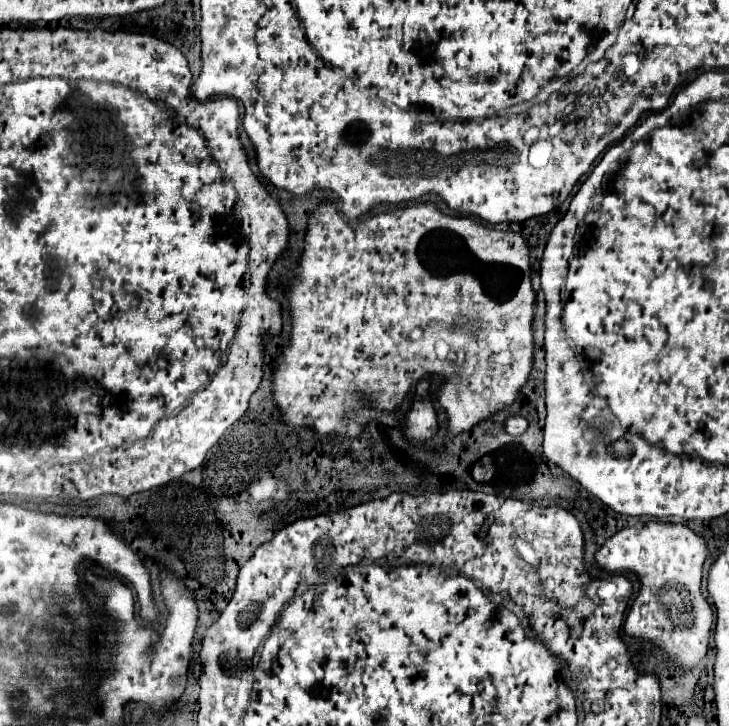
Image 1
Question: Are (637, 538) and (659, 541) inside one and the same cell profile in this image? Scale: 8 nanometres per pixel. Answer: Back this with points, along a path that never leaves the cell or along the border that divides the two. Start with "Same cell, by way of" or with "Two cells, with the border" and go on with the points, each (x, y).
Same cell, by way of (648, 540)

